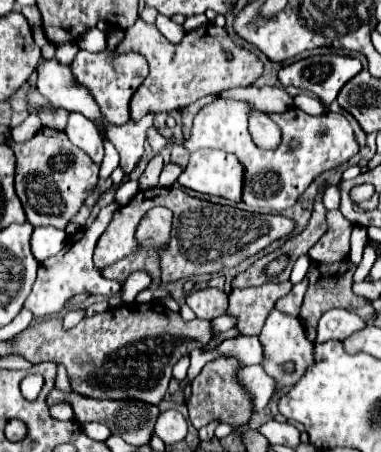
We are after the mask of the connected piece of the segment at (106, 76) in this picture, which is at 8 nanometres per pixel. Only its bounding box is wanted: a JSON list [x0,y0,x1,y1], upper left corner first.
[72,27,148,125]

